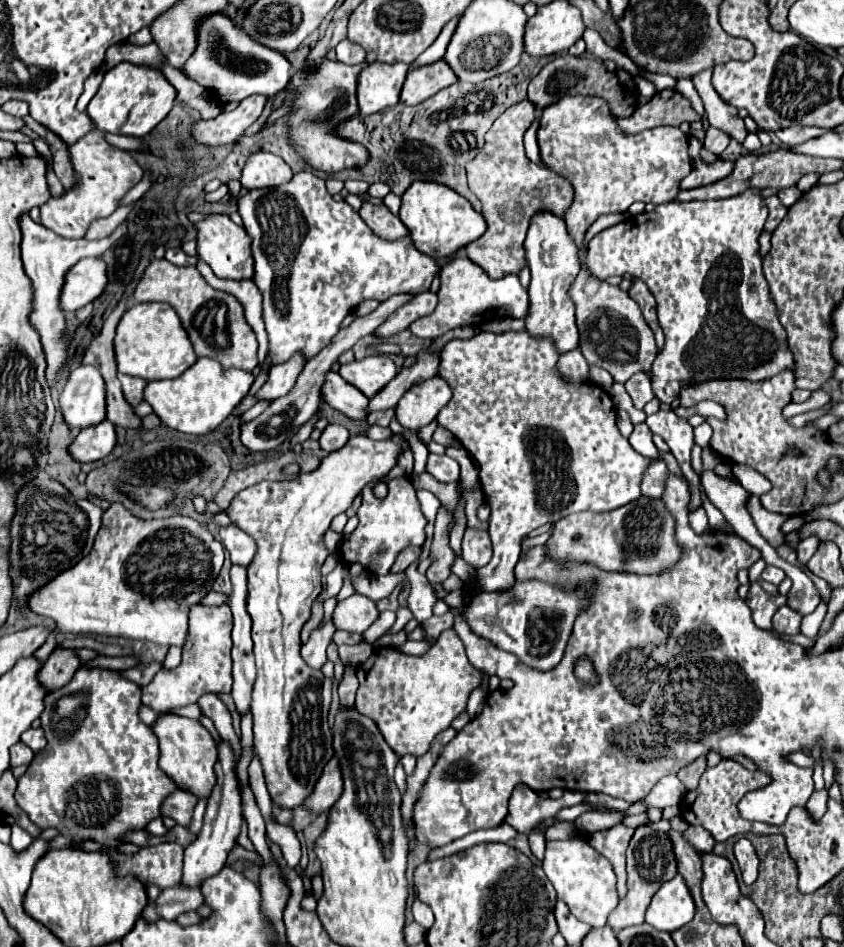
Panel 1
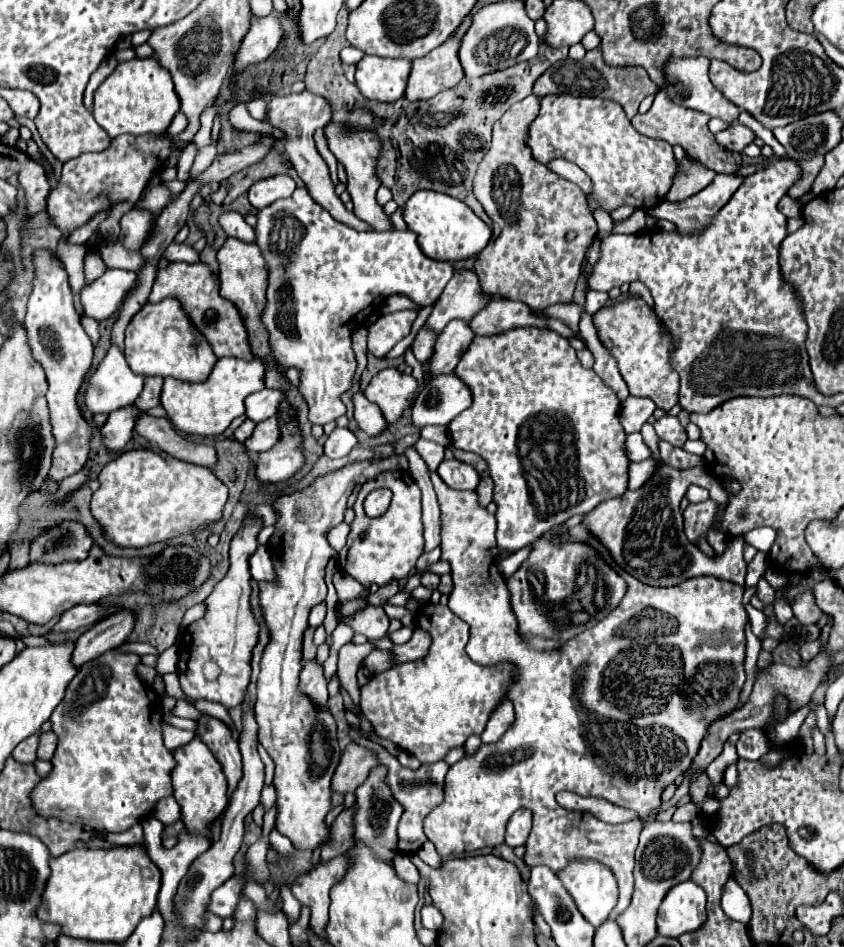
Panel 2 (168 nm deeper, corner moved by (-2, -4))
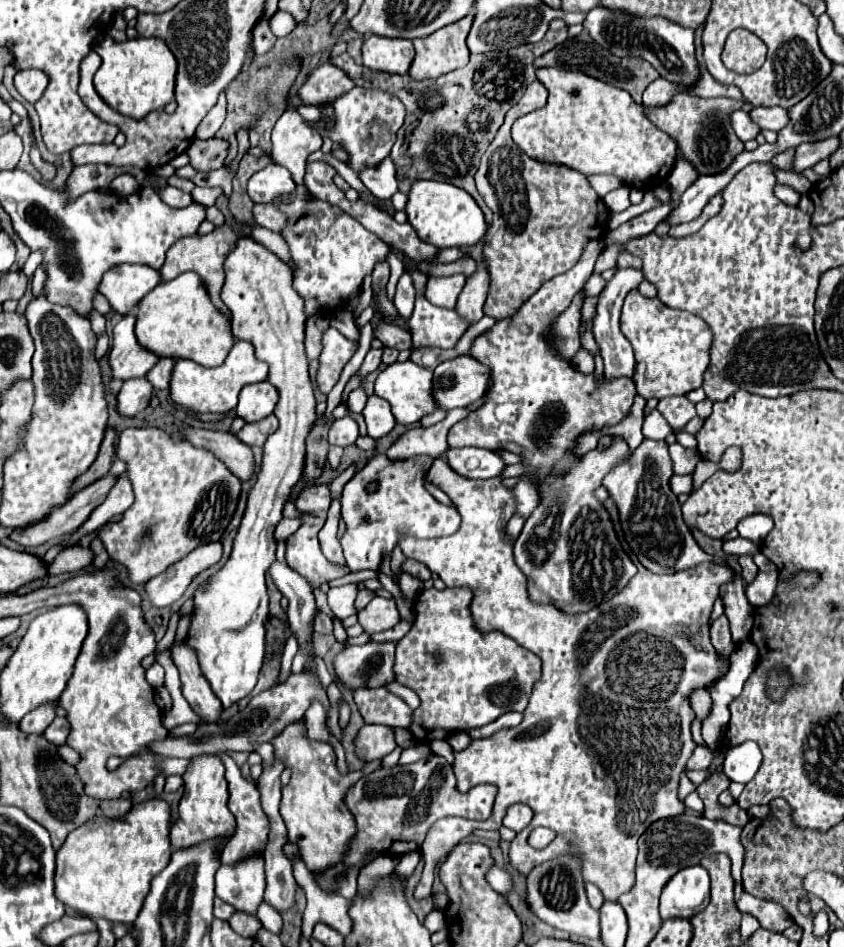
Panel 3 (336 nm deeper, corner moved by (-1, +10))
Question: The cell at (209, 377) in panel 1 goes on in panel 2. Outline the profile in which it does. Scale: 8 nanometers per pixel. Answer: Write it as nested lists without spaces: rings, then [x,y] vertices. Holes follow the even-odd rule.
[[[220,358],[216,362],[216,366],[212,368],[210,376],[204,382],[182,382],[176,378],[166,378],[164,386],[162,386],[162,394],[160,394],[160,404],[164,406],[170,422],[184,434],[192,434],[192,436],[218,436],[222,434],[230,422],[236,416],[244,414],[244,398],[252,392],[258,392],[264,388],[264,366],[260,360],[240,360],[240,358]]]

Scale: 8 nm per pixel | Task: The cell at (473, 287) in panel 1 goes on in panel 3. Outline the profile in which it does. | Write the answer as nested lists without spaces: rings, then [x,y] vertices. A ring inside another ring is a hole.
[[[457,274],[457,276],[447,276],[447,278],[435,278],[429,276],[425,284],[425,298],[441,308],[453,308],[463,286],[465,286],[467,276]]]

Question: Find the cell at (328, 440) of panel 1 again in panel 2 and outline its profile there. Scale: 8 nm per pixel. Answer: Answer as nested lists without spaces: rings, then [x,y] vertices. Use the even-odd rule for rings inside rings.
[[[334,428],[324,442],[324,454],[328,458],[342,458],[358,444],[356,436],[348,428]]]

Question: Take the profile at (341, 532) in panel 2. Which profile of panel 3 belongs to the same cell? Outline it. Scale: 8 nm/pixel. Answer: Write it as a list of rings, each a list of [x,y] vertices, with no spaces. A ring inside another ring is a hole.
[[[333,500],[331,510],[327,514],[327,522],[319,532],[319,542],[321,542],[321,550],[323,554],[335,562],[335,564],[345,564],[343,554],[341,554],[341,544],[337,540],[337,530],[339,530],[339,516],[341,516],[341,506],[339,500]]]

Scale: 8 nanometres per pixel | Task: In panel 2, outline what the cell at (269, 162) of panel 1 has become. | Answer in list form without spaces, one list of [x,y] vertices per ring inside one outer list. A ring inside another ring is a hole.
[[[276,174],[270,178],[256,180],[248,190],[248,198],[250,204],[260,210],[278,198],[288,198],[294,190],[296,190],[296,182],[288,174]]]

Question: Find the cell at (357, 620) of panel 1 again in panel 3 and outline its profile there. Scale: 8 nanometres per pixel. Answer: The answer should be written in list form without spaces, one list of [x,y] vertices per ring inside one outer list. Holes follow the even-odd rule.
[[[373,598],[361,612],[359,624],[365,628],[367,634],[383,632],[393,628],[399,622],[399,612],[393,600],[387,598]]]

